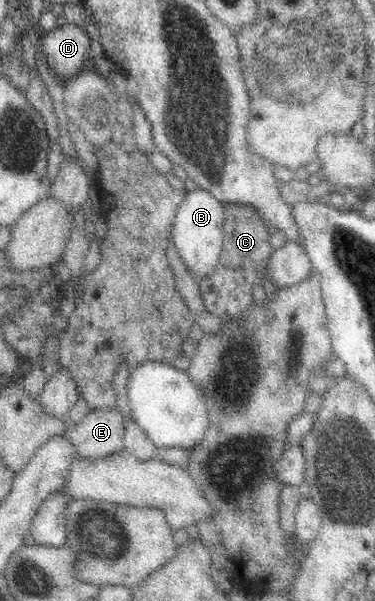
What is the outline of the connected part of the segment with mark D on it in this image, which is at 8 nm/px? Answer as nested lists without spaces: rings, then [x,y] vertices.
[[[65,23],[40,39],[48,67],[64,78],[77,76],[81,66],[91,62],[90,38],[82,25]]]

